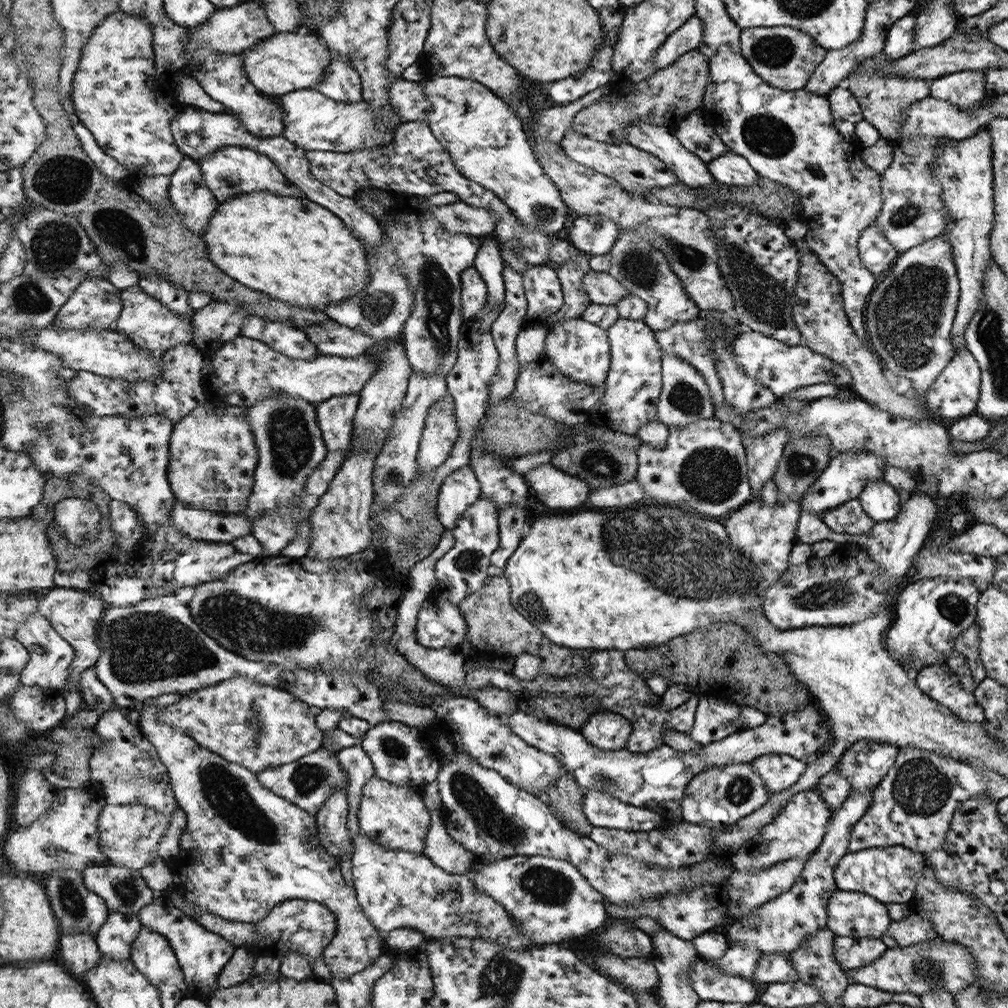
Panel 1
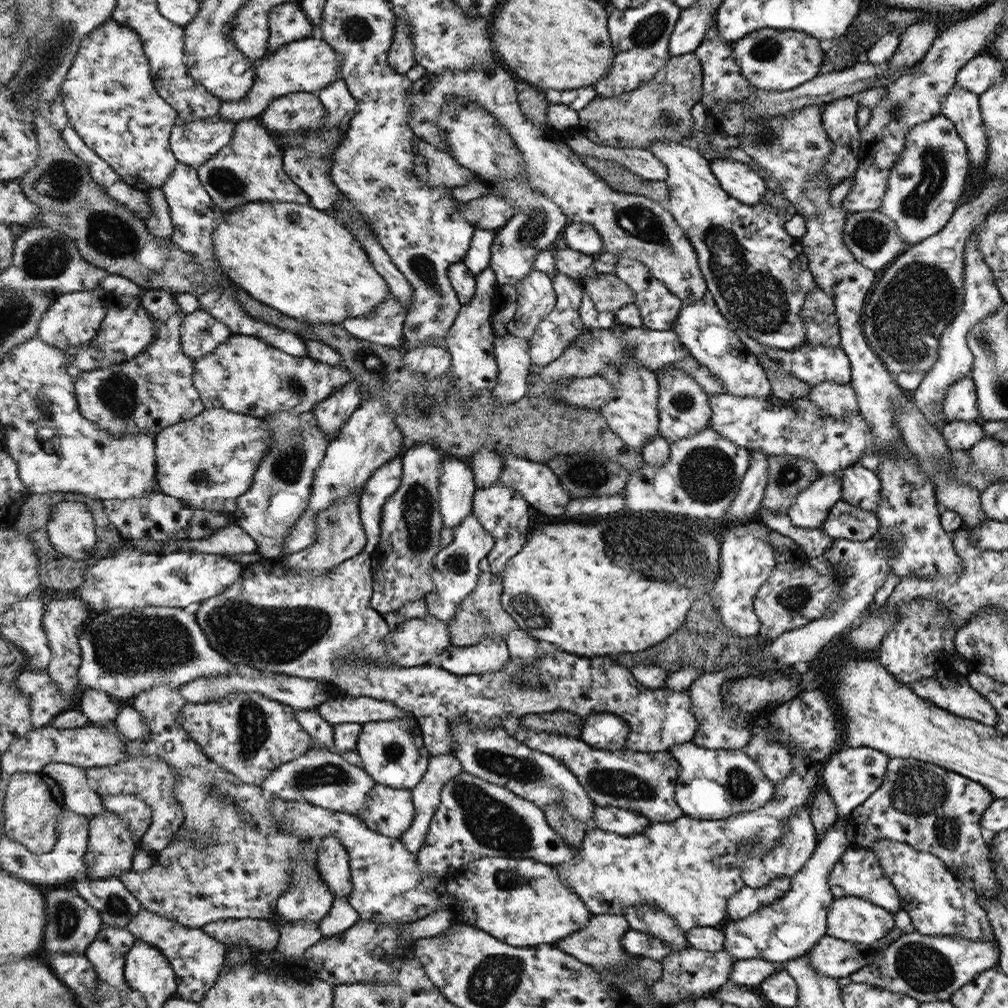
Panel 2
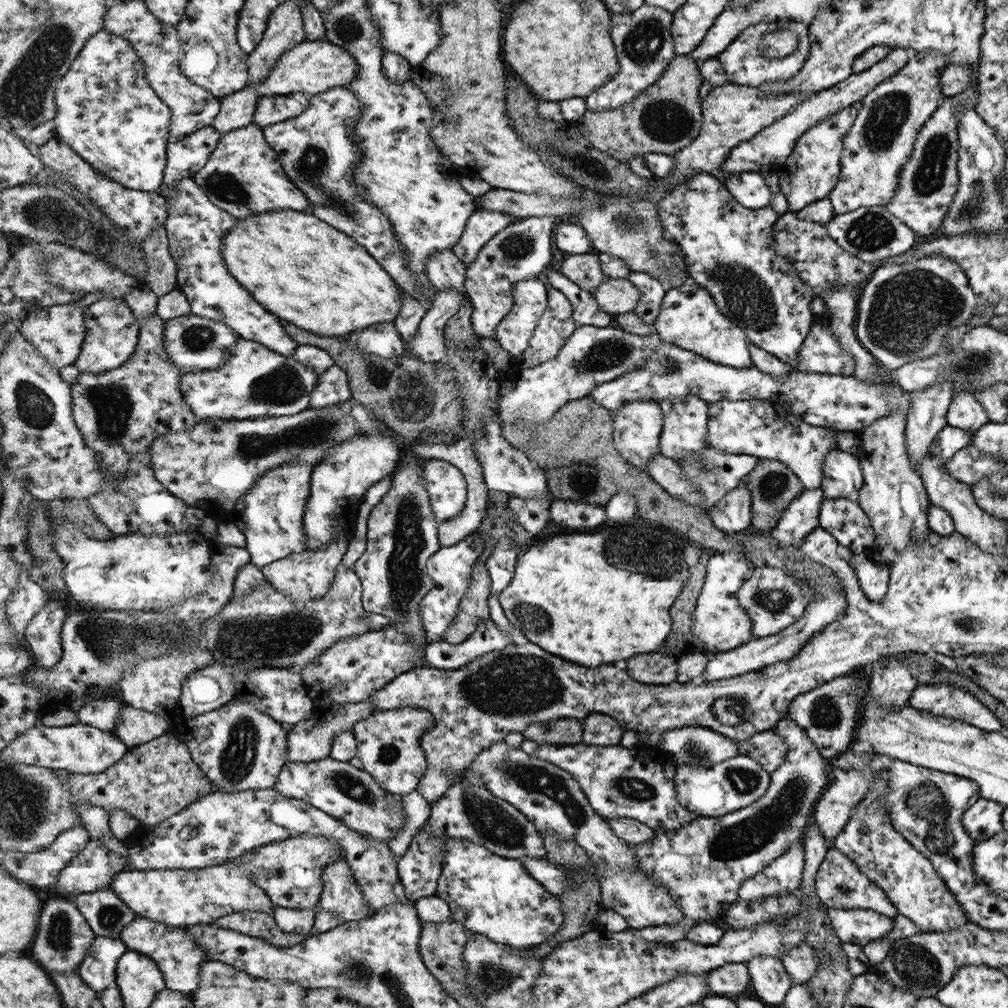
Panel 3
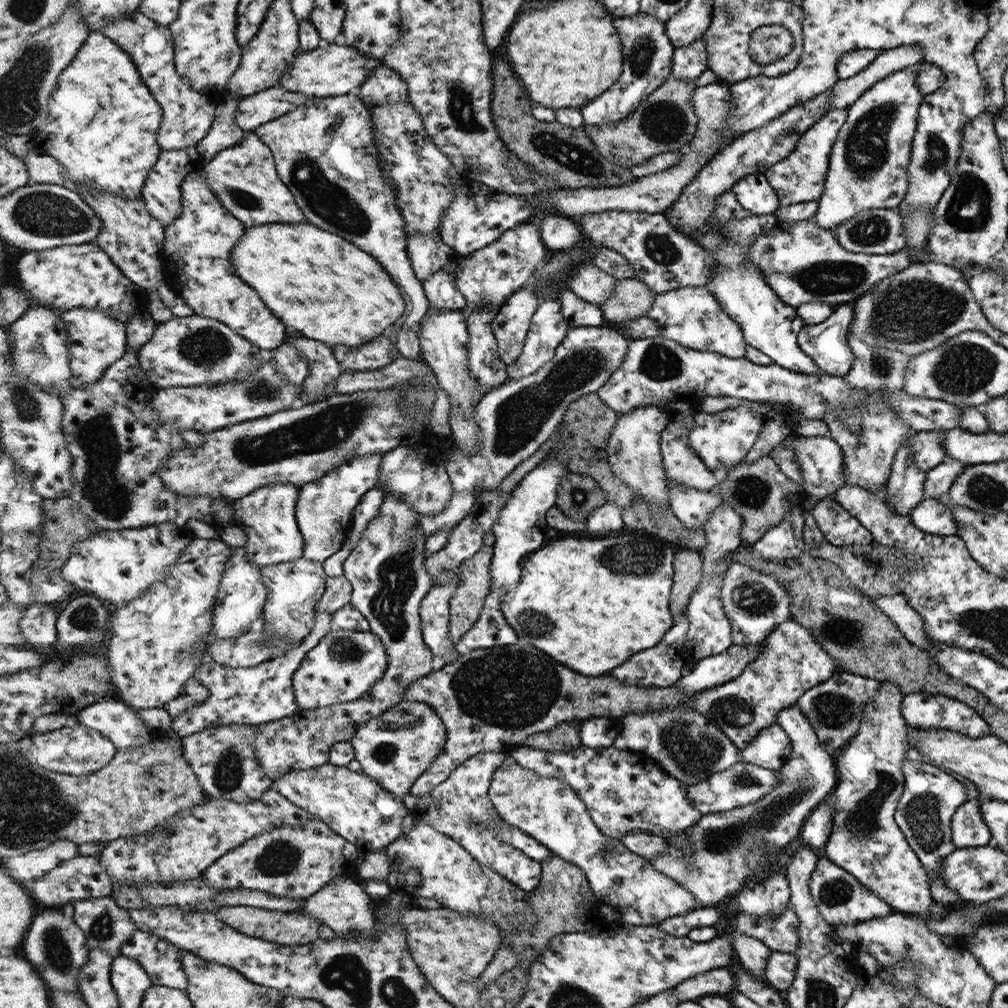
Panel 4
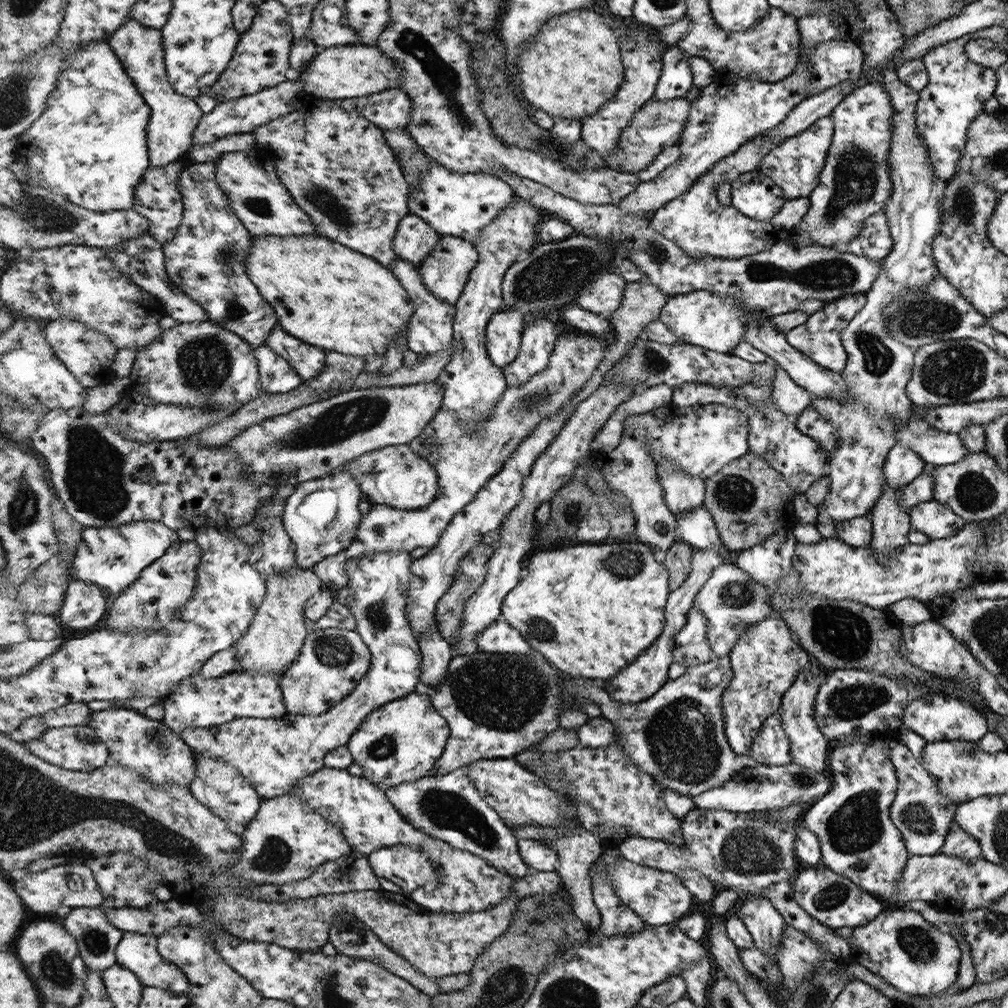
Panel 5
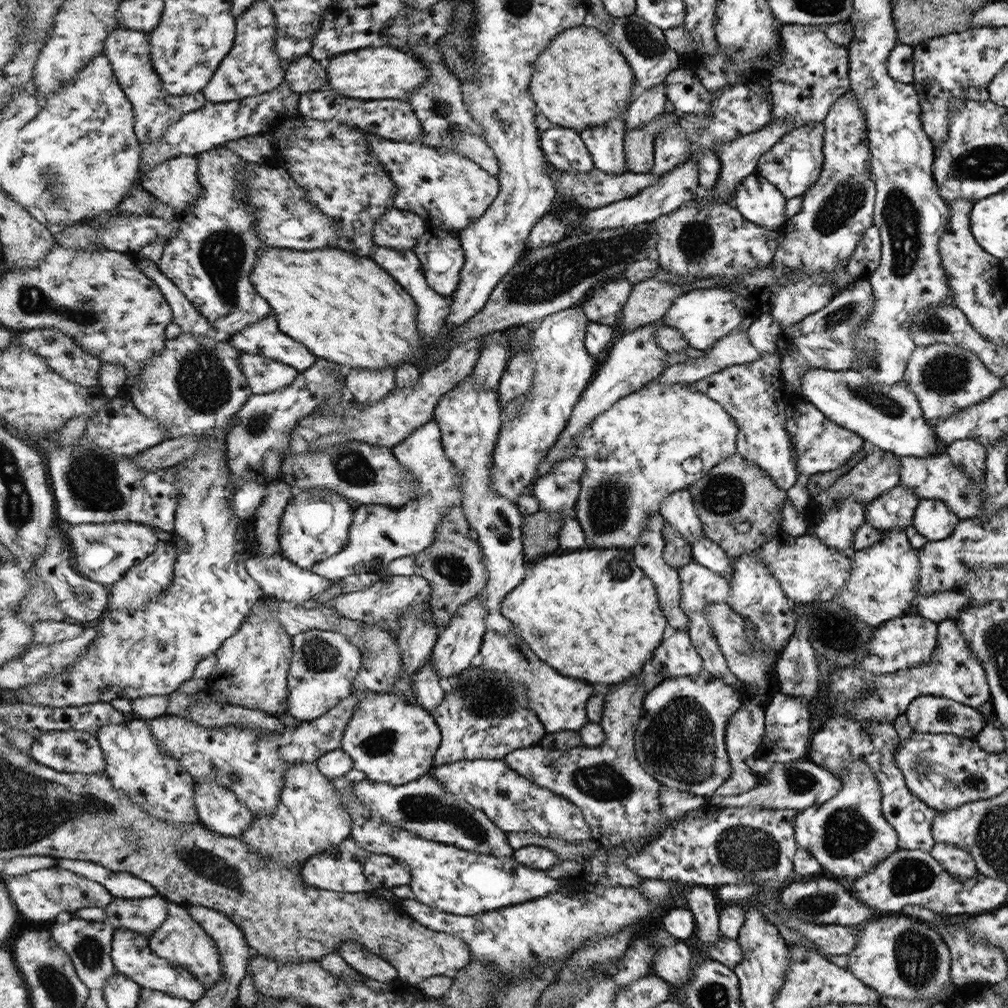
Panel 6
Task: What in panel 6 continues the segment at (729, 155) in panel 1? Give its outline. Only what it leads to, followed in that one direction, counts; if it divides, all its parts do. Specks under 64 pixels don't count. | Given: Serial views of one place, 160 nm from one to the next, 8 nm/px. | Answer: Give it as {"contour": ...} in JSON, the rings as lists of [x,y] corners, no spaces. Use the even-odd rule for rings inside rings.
{"contour":[[[754,172],[742,179],[733,192],[732,205],[748,221],[779,230],[785,222],[787,198],[764,175]]]}

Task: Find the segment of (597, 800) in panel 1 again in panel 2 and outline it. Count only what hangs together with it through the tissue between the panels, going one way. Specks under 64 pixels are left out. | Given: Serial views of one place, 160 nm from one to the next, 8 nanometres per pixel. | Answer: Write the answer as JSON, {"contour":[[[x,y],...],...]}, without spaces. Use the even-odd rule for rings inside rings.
{"contour":[[[596,806],[593,818],[596,819],[597,828],[622,837],[641,834],[651,824],[645,815],[636,811],[606,806]]]}

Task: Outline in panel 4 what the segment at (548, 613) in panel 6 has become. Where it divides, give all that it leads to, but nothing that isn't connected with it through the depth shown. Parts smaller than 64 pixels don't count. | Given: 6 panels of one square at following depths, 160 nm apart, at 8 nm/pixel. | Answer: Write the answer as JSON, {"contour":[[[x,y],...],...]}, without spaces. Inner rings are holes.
{"contour":[[[624,526],[618,532],[613,532],[614,536],[609,534],[609,537],[602,540],[558,539],[534,551],[527,557],[528,562],[523,563],[522,580],[501,597],[499,609],[520,641],[538,646],[538,650],[546,650],[546,654],[558,658],[558,662],[564,666],[578,670],[578,674],[600,676],[610,672],[638,650],[656,646],[674,625],[670,598],[674,556],[681,548],[672,547],[671,542],[662,536],[643,530],[632,530]]]}

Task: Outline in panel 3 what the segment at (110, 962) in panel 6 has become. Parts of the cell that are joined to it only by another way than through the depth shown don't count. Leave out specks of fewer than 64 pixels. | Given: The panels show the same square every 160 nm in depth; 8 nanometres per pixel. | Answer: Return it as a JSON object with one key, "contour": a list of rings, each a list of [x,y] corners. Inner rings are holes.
{"contour":[[[112,888],[85,892],[77,900],[98,937],[121,938],[125,928],[140,916]]]}

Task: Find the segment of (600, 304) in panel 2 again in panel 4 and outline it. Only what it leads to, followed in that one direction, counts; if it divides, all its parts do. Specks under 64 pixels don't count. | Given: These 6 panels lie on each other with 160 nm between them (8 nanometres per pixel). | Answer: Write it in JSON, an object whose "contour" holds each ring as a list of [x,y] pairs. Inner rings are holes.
{"contour":[[[618,279],[615,289],[600,308],[606,321],[628,323],[648,317],[657,293],[640,279]]]}

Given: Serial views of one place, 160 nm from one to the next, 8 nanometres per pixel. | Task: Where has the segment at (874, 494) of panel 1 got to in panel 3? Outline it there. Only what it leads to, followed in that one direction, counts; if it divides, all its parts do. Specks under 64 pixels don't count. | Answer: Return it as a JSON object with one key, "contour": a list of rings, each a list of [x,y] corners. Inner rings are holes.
{"contour":[[[834,450],[824,460],[824,472],[819,487],[825,491],[825,498],[828,499],[855,499],[858,492],[864,488],[865,477],[863,472],[864,468],[861,467],[860,458],[857,455],[842,450]]]}

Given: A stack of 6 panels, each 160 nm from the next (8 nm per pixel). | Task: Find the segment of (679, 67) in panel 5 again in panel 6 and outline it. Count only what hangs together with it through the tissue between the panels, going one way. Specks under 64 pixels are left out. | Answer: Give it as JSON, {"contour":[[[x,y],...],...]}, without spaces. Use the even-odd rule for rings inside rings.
{"contour":[[[659,84],[650,90],[640,92],[627,108],[629,120],[626,121],[625,132],[628,133],[632,129],[638,129],[654,121],[665,111],[668,100],[668,90],[665,89],[665,84]]]}

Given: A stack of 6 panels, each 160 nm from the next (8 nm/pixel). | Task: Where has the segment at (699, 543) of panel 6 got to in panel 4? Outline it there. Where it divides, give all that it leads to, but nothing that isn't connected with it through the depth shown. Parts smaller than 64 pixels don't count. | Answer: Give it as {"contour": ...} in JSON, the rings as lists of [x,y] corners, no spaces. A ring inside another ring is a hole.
{"contour":[[[668,484],[670,509],[676,518],[692,529],[703,529],[714,509],[720,504],[713,491],[696,490],[681,484]]]}

